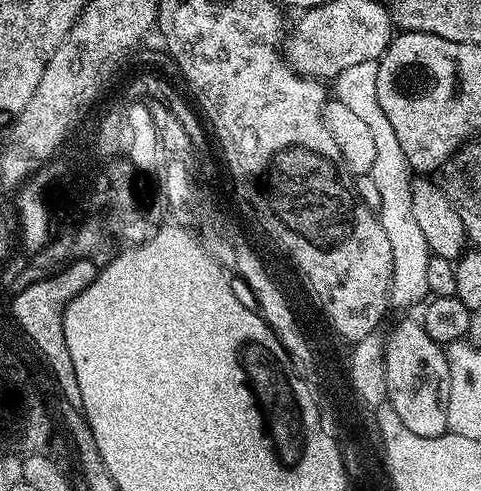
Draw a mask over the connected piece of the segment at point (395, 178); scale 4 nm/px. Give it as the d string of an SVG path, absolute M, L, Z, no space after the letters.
M360 61L356 65L344 69L332 81L333 98L339 99L356 117L364 120L365 127L372 133L372 142L376 145L376 158L372 161L372 169L368 176L369 182L374 182L374 191L378 194L378 207L376 214L384 233L388 233L388 245L392 245L392 281L390 282L390 302L396 308L410 307L413 303L421 304L428 295L428 261L431 257L428 241L424 241L424 233L420 230L420 224L416 222L416 217L412 213L412 185L410 180L412 172L408 161L404 157L404 152L400 150L400 140L397 139L392 125L388 121L388 116L384 114L384 109L380 109L380 100L376 97L376 73L378 64L375 61Z

